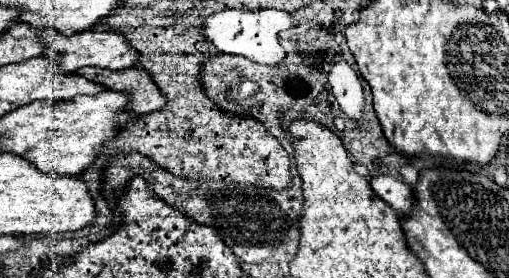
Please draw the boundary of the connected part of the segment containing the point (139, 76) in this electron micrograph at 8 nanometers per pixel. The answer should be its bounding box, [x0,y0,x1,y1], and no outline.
[79,66,165,114]

